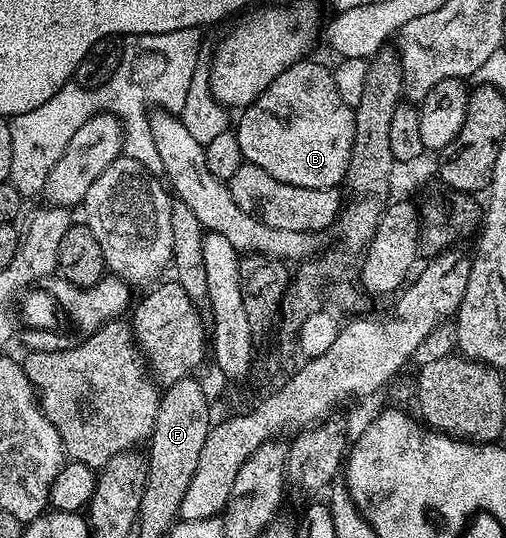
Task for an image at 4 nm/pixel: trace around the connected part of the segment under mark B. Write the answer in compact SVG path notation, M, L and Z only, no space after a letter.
M305 57L299 63L290 65L290 69L278 73L267 89L239 115L240 120L237 123L235 120L234 130L244 162L266 169L266 173L278 181L306 189L339 188L345 182L354 145L356 113L353 104L342 101L338 85L334 85L332 71L315 63L312 57Z

